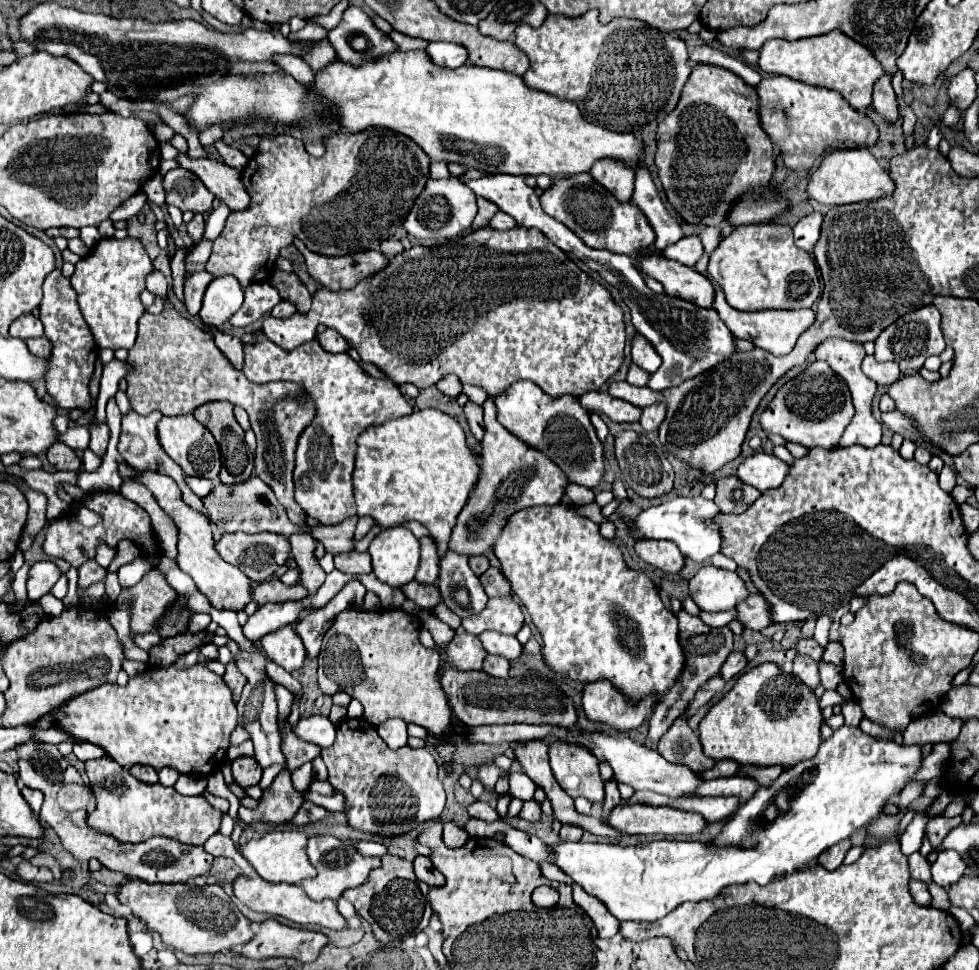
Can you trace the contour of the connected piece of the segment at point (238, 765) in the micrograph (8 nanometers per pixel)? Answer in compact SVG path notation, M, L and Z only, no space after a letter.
M239 756L231 762L231 772L233 772L233 778L235 782L241 786L241 788L247 788L247 786L253 786L261 780L261 768L257 764L255 758L251 756Z

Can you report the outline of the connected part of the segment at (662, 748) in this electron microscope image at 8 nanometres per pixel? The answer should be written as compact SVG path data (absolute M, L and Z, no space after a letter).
M681 714L667 730L667 734L661 736L657 750L666 760L671 760L673 764L685 764L693 772L699 772L699 774L713 768L715 764L715 760L703 754L699 738L687 724L687 714Z

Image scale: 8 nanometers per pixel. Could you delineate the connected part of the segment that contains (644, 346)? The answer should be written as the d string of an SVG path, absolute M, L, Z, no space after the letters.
M635 336L631 354L633 354L633 362L635 362L639 368L643 368L643 370L647 370L647 372L651 372L651 374L653 374L653 372L659 368L659 364L661 364L661 356L655 352L655 348L653 348L643 336Z

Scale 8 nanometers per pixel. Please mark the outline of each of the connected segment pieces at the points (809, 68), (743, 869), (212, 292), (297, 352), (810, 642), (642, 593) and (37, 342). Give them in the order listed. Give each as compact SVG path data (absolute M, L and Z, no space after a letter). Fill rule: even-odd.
M827 32L823 36L813 36L813 38L803 38L803 40L767 40L763 48L759 50L759 68L767 74L783 74L787 78L811 84L811 86L821 86L821 88L831 88L843 94L843 98L855 108L855 110L865 110L871 106L871 92L873 84L879 76L883 76L883 66L863 48L861 44L855 44L849 36L843 36L841 32Z
M843 724L841 728L837 728L833 732L831 738L823 740L821 746L819 746L819 752L811 758L811 760L803 760L791 768L787 768L777 780L773 780L771 786L761 786L739 810L737 814L727 822L727 826L723 828L723 832L715 838L715 846L711 840L707 842L701 842L701 840L655 840L655 842L647 842L647 844L635 844L635 846L621 846L621 844L591 844L591 842L557 842L553 846L553 852L557 854L555 856L555 866L559 866L573 882L577 882L579 886L583 886L583 890L587 890L591 896L599 898L613 916L617 916L619 920L637 920L637 922L655 922L655 920L661 920L663 916L667 916L671 910L675 910L677 906L681 906L683 902L705 902L705 900L715 900L715 896L719 896L719 892L723 892L723 888L729 888L731 884L747 884L747 882L755 882L759 886L767 886L771 884L771 880L777 880L779 876L787 876L791 872L797 872L799 868L805 868L813 858L817 858L825 848L831 848L835 844L839 844L841 840L847 840L855 830L859 830L861 826L869 824L873 818L877 818L883 810L883 806L893 798L897 796L903 786L921 770L921 764L923 764L923 752L921 752L921 746L919 744L911 744L911 746L905 746L905 744L899 744L899 742L893 742L893 740L885 740L885 738L873 738L869 734L865 734L861 728L855 728L855 726L847 726ZM765 830L785 830L783 832L783 840L779 840L779 836L765 836Z
M233 276L213 278L205 290L199 318L207 326L221 326L227 322L243 304L243 290Z
M253 330L253 336L255 342L243 346L243 374L255 384L275 380L295 382L307 390L315 404L315 420L301 432L295 452L295 500L309 518L321 524L339 524L355 514L351 474L359 434L367 430L367 426L407 416L413 408L393 382L369 376L349 354L329 354L317 338L287 352L261 330Z
M805 638L805 640L799 640L797 652L799 652L799 654L805 654L805 656L809 656L809 658L813 658L815 662L821 662L825 648L821 648L813 638Z
M561 504L527 508L527 510L521 510L521 512L517 512L515 516L509 518L507 528L503 528L499 540L493 546L493 552L501 562L501 572L509 578L513 592L525 604L533 624L541 632L541 638L543 638L541 654L543 654L543 662L547 664L549 670L553 670L561 676L567 676L571 680L579 680L583 684L597 682L597 680L609 680L631 704L637 704L637 700L643 700L643 698L649 698L649 696L661 700L675 686L675 680L679 680L679 672L683 672L683 662L685 662L683 646L679 644L679 634L677 634L677 616L671 610L665 608L665 604L661 602L659 592L657 592L655 584L651 582L651 578L645 576L643 572L629 570L623 556L621 556L619 546L613 544L613 540L605 540L605 538L599 536L599 528L597 528L595 522L579 516L575 512L575 508L567 508L567 506L561 506Z
M41 336L41 338L29 338L29 340L27 340L27 348L29 348L35 356L49 358L53 344L51 344L51 340L47 340L45 336Z

